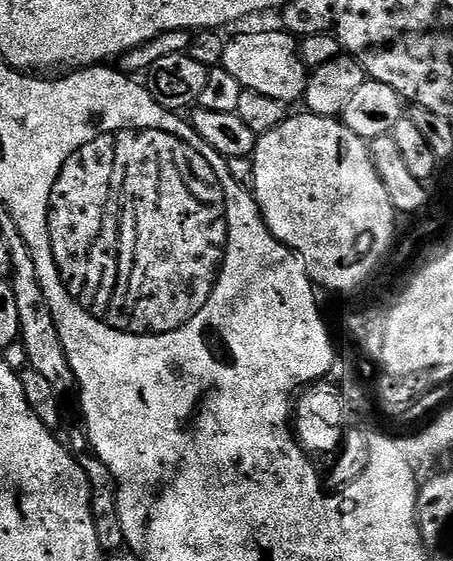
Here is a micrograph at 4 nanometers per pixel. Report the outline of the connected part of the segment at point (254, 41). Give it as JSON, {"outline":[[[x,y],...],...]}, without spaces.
{"outline":[[[287,31],[280,33],[244,33],[224,46],[223,69],[230,71],[244,89],[258,91],[258,95],[270,95],[285,103],[299,102],[306,91],[310,72],[300,58],[300,41]]]}

